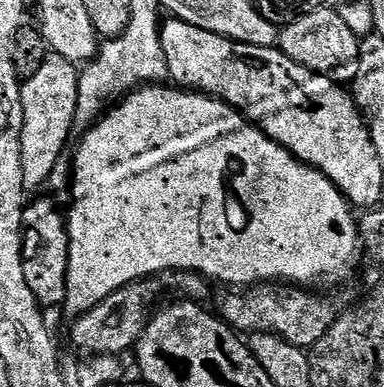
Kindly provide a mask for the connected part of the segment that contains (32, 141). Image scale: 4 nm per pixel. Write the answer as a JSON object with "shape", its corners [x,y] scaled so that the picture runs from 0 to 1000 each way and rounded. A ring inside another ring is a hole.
{"shape":[[[122,140],[115,171],[83,191],[57,217],[57,271],[63,274],[63,336],[52,408],[63,429],[63,481],[70,499],[99,501],[130,465],[130,452],[151,434],[151,411],[182,362],[182,341],[195,339],[198,253],[203,251],[206,168],[177,160],[177,150],[156,150]]]}

